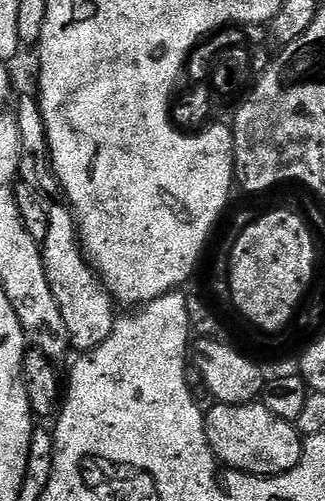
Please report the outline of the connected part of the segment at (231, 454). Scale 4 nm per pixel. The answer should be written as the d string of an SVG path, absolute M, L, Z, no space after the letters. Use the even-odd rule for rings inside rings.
M262 403L247 405L213 404L204 414L208 446L221 465L255 477L276 477L300 461L304 443L293 422L278 419Z

